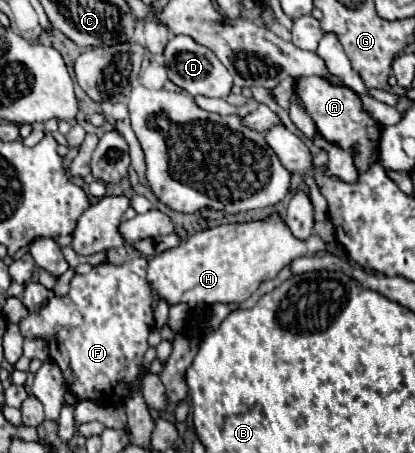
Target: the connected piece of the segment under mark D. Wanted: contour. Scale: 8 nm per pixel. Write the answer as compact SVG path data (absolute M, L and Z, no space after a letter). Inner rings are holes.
M176 35L174 39L170 39L170 43L164 49L164 63L168 69L170 81L194 97L196 95L206 95L206 97L228 97L230 95L232 75L228 73L228 69L218 61L218 57L210 49L198 45L194 39L186 35Z

